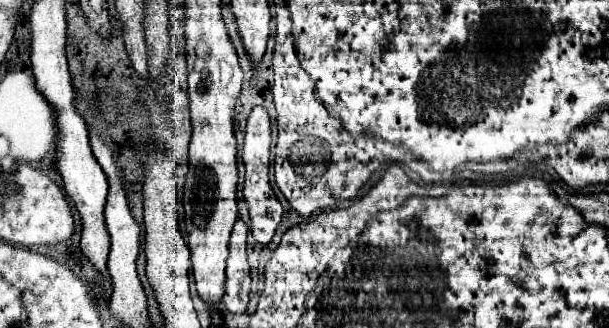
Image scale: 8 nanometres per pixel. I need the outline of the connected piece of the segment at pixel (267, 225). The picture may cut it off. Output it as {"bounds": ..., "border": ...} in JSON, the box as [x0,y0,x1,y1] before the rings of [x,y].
{"bounds":[244,107,282,245],"border":[[[254,107],[248,125],[246,125],[246,141],[244,141],[244,165],[246,165],[246,181],[244,181],[244,197],[248,203],[250,219],[252,219],[252,237],[256,243],[266,245],[274,237],[280,219],[282,219],[282,205],[276,199],[270,179],[268,179],[268,165],[270,165],[270,141],[272,141],[272,129],[270,129],[270,115],[264,107]]]}

